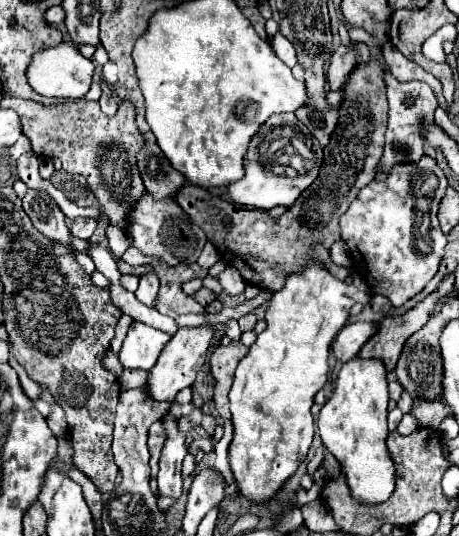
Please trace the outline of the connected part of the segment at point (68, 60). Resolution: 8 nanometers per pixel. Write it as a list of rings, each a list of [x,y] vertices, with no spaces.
[[[61,42],[49,50],[41,50],[33,56],[33,62],[27,70],[29,84],[35,92],[43,96],[57,96],[57,98],[83,98],[91,86],[95,64],[93,60],[85,58],[79,48],[71,42]]]

